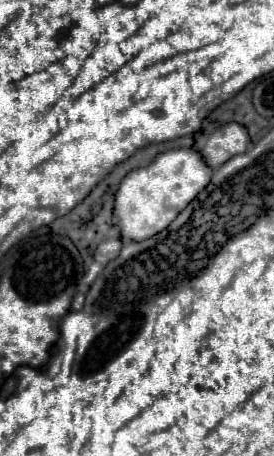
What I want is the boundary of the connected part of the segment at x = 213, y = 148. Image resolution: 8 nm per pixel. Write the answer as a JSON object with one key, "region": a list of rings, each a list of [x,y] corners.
{"region":[[[235,122],[215,130],[207,144],[201,148],[203,160],[207,162],[207,166],[211,168],[219,168],[223,162],[227,162],[229,158],[233,158],[235,154],[243,154],[245,148],[249,144],[249,136],[247,130]]]}

